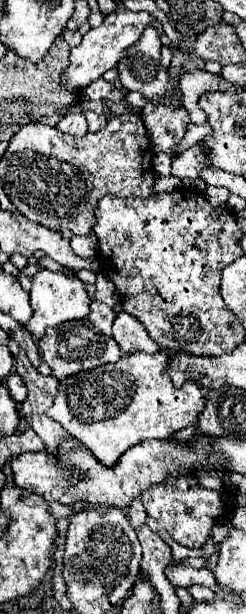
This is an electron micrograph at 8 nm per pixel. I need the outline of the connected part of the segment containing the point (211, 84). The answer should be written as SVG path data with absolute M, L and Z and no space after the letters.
M195 69L195 71L185 71L181 75L179 87L183 91L183 107L187 109L191 123L205 123L205 115L199 113L203 109L197 105L199 95L203 95L207 91L229 91L229 81L221 75L213 75L203 69Z

